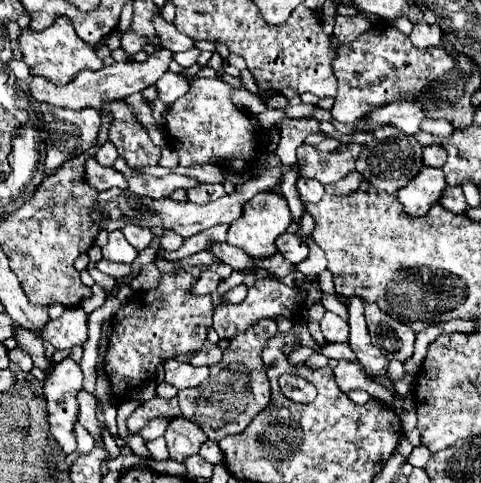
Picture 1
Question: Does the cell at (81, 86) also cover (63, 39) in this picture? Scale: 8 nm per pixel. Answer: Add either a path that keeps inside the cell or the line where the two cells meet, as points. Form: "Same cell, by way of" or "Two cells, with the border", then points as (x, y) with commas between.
Two cells, with the border (32, 76), (42, 76), (53, 84), (65, 85), (75, 80), (78, 73), (81, 73), (83, 70), (97, 71), (103, 69), (104, 66)

